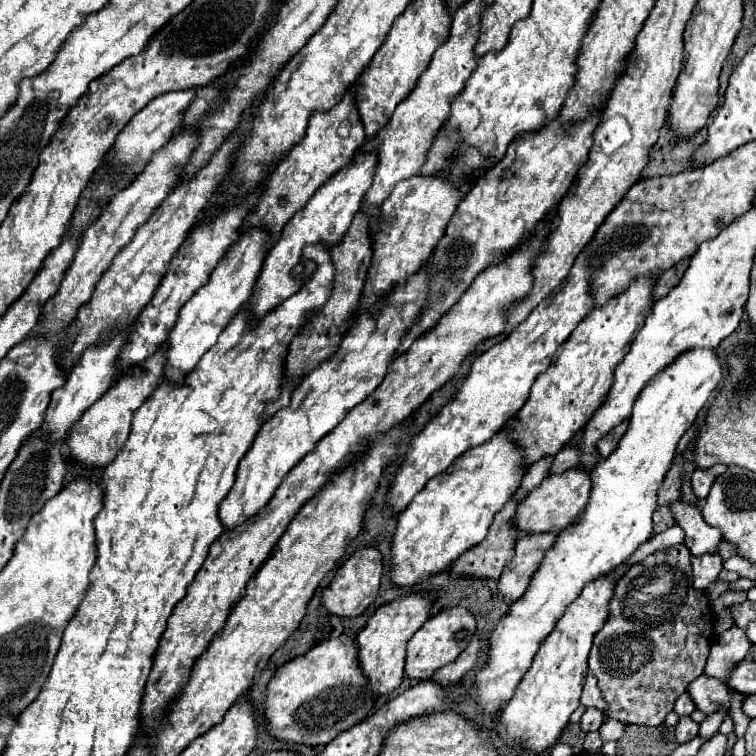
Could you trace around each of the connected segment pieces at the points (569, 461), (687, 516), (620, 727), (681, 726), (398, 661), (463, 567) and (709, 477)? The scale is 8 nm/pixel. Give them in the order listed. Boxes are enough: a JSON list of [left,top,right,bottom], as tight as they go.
[[551,447,583,473],[671,503,725,557],[599,719,627,741],[675,715,699,743],[357,591,433,695],[451,499,521,579],[691,469,717,499]]

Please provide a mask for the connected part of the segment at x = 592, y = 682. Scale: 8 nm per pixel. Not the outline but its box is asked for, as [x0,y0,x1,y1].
[581,673,607,719]

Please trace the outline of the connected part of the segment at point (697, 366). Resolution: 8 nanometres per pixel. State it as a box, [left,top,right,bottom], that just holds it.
[475,349,723,713]

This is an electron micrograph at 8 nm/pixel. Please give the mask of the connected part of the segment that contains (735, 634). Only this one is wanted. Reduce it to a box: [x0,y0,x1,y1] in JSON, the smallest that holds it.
[705,625,751,681]

